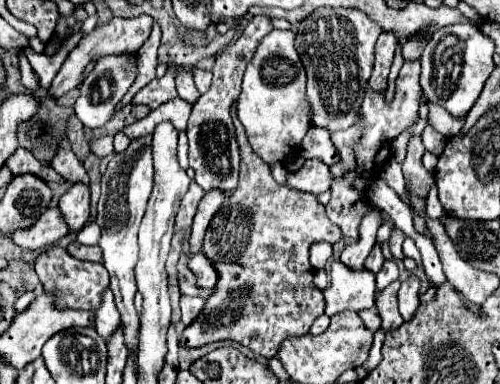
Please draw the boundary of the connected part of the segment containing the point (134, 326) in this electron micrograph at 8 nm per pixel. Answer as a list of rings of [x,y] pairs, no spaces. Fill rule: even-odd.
[[[150,135],[142,139],[134,139],[124,153],[116,153],[106,173],[102,175],[102,195],[98,201],[98,213],[96,223],[102,229],[100,247],[104,251],[104,267],[110,273],[110,291],[114,293],[114,303],[120,311],[122,327],[124,327],[124,345],[130,353],[136,353],[138,349],[138,329],[140,319],[138,311],[134,307],[134,295],[136,295],[136,279],[134,279],[134,267],[138,263],[138,227],[146,211],[146,203],[152,191],[154,183],[154,167],[152,167],[152,145]]]

